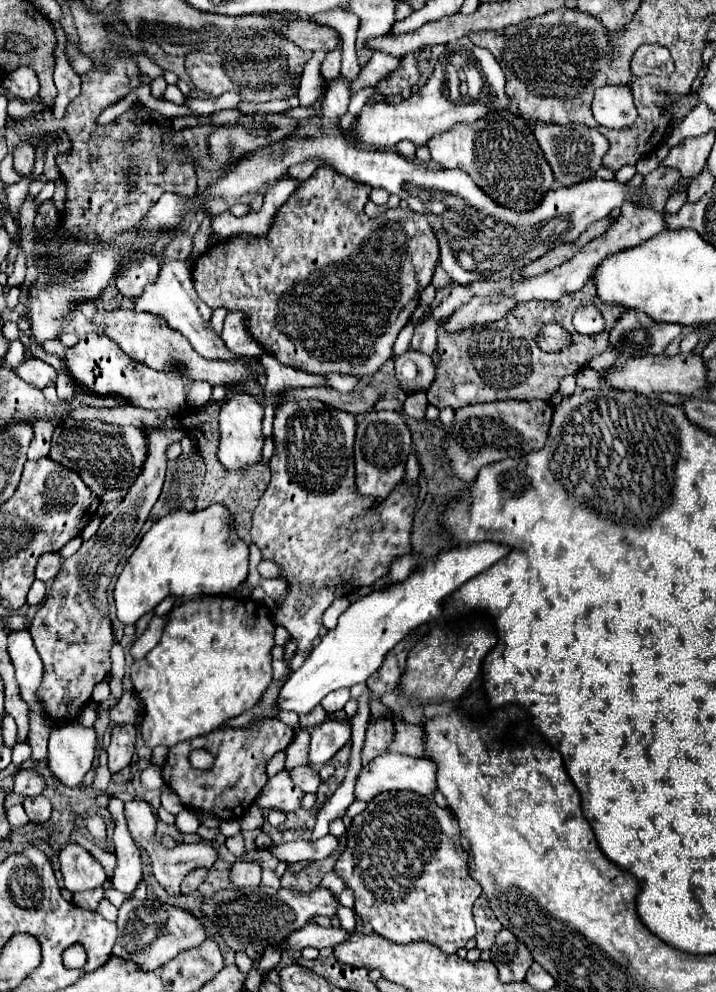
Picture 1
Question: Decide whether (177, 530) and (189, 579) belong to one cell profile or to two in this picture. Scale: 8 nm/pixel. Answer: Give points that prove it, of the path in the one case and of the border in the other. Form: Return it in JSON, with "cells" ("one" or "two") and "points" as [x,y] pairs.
{"cells":"one","points":[[186,555]]}

